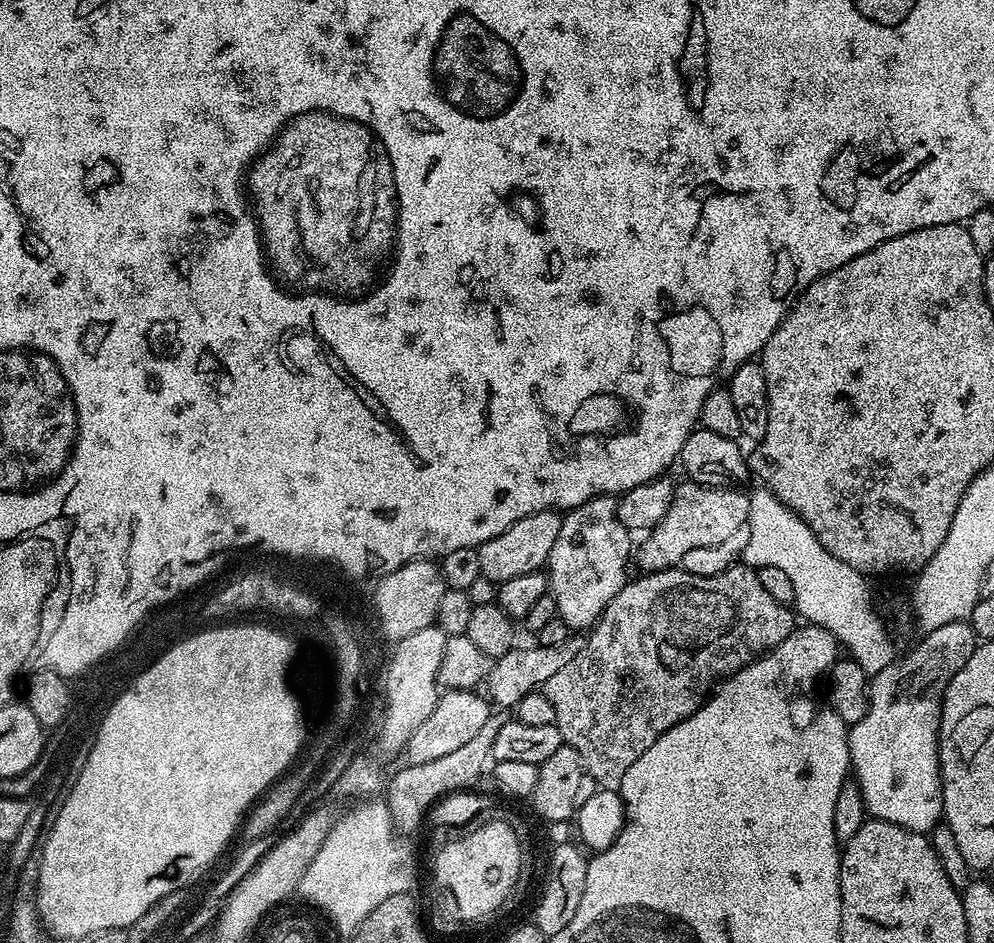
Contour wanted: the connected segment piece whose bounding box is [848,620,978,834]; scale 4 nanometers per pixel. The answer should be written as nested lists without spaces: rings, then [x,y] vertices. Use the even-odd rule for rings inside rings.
[[[959,620],[958,622],[950,622],[946,626],[938,626],[938,630],[924,632],[921,637],[921,640],[901,660],[900,657],[893,659],[892,663],[886,665],[878,675],[871,677],[868,686],[868,709],[857,724],[849,727],[848,749],[850,750],[850,772],[854,777],[856,787],[859,788],[864,799],[865,813],[874,820],[894,822],[911,832],[928,834],[941,823],[944,814],[944,791],[942,790],[942,780],[940,779],[940,701],[943,700],[944,692],[948,689],[950,678],[954,678],[954,674],[958,674],[958,670],[962,670],[962,666],[966,666],[966,661],[969,660],[970,654],[974,654],[978,637],[974,634],[972,625],[968,620]]]

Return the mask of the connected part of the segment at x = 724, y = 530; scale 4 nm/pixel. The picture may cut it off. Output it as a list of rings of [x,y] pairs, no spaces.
[[[684,482],[675,489],[672,504],[665,516],[649,531],[644,541],[639,541],[634,560],[641,564],[644,572],[660,572],[664,568],[675,568],[691,552],[699,548],[712,548],[724,544],[736,531],[748,523],[749,493],[735,488],[703,488],[700,484]]]

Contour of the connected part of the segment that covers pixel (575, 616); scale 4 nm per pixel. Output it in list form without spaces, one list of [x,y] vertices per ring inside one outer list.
[[[615,495],[610,496],[595,496],[590,498],[586,502],[582,502],[577,506],[577,508],[567,509],[563,513],[560,529],[558,530],[558,539],[554,542],[554,550],[550,550],[550,558],[546,565],[546,575],[550,585],[550,595],[554,598],[556,603],[556,615],[558,619],[566,625],[570,630],[588,630],[591,629],[592,625],[599,620],[600,615],[606,610],[608,603],[615,598],[617,594],[625,586],[626,581],[629,579],[630,573],[628,573],[628,560],[630,564],[630,557],[634,552],[634,540],[632,544],[632,538],[634,538],[633,533],[628,530],[622,522],[619,521],[618,514],[616,513],[617,497]]]

